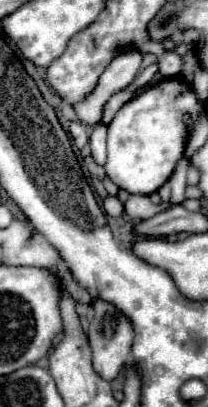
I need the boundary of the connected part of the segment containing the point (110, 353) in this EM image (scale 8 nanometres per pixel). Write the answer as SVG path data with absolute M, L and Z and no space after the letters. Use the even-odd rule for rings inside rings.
M95 299L93 309L95 317L89 325L93 367L103 379L111 381L127 363L135 333L131 321L115 305Z

